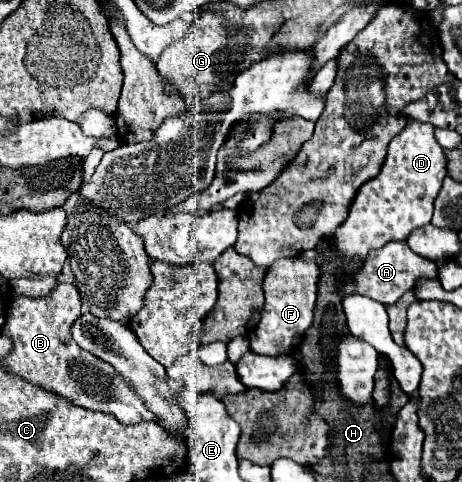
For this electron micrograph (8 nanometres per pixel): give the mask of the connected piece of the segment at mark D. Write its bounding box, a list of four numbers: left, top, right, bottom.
[330,122,446,260]

